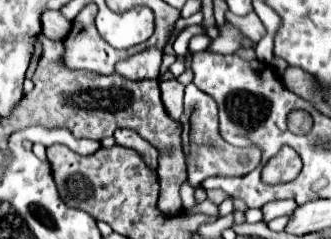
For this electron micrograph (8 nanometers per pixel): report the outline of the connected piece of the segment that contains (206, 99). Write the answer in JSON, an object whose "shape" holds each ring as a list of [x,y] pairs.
{"shape":[[[193,83],[185,89],[185,111],[181,115],[183,125],[183,151],[187,157],[189,183],[199,187],[203,179],[213,175],[247,175],[261,163],[261,149],[251,147],[233,147],[217,131],[217,105],[215,99],[197,89]]]}

